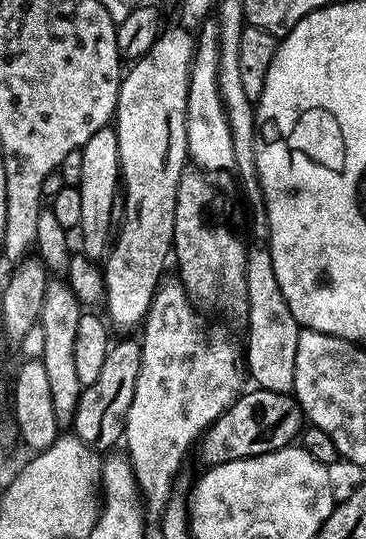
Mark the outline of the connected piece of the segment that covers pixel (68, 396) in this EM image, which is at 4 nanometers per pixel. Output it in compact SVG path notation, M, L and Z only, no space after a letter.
M51 280L47 292L43 292L43 308L39 325L43 328L43 356L39 359L47 372L47 381L51 387L51 405L55 410L58 427L72 427L73 417L81 399L82 387L75 369L75 331L83 313L81 301L69 287L68 281Z

